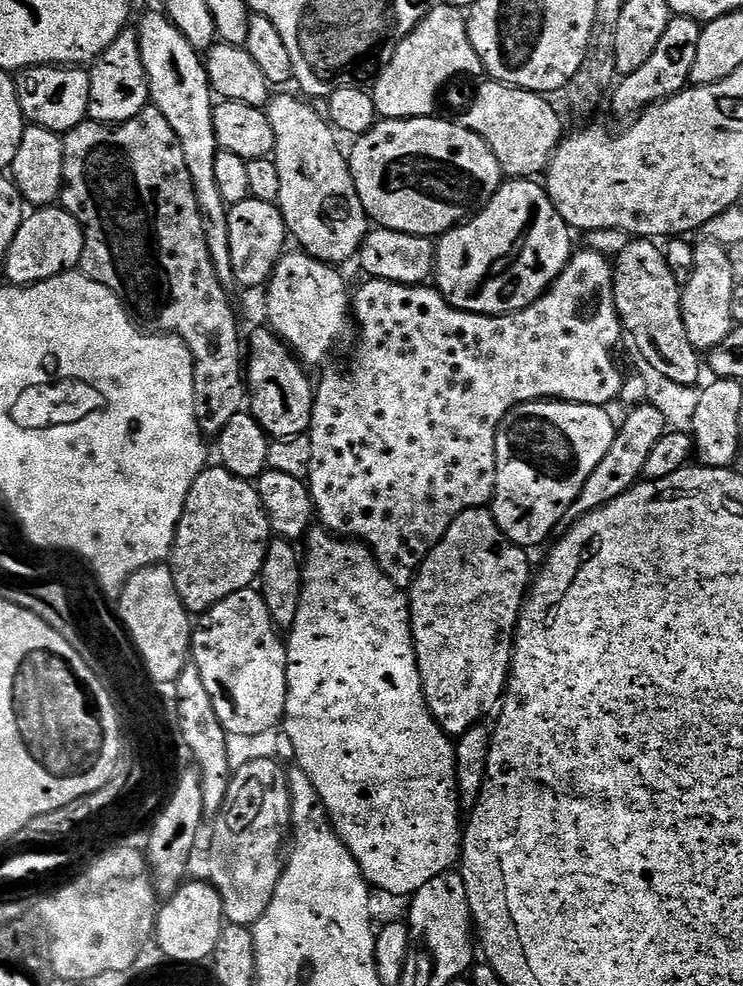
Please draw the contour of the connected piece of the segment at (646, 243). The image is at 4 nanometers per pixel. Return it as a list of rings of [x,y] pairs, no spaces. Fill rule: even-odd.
[[[648,238],[631,239],[613,263],[615,308],[621,327],[630,334],[643,363],[677,384],[695,387],[699,382],[702,358],[693,343],[681,314],[682,286],[666,265],[661,247]]]

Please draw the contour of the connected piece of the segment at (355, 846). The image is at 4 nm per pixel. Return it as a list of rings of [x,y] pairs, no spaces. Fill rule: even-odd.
[[[327,530],[316,531],[309,531],[306,537],[308,553],[303,553],[302,556],[302,583],[298,614],[294,618],[292,627],[286,632],[288,693],[282,728],[289,735],[290,743],[294,746],[295,767],[301,768],[306,778],[314,782],[314,790],[318,790],[318,798],[322,798],[322,806],[328,812],[332,829],[336,831],[338,838],[342,838],[350,854],[354,854],[364,879],[375,891],[377,888],[378,891],[389,892],[392,896],[408,898],[421,889],[426,882],[430,882],[430,879],[451,871],[462,854],[463,823],[462,816],[460,820],[462,809],[457,794],[455,743],[438,726],[424,700],[422,678],[416,665],[416,651],[412,641],[412,609],[405,589],[394,586],[394,582],[386,578],[386,574],[380,569],[378,562],[372,557],[372,551],[366,545],[351,538],[333,536]]]

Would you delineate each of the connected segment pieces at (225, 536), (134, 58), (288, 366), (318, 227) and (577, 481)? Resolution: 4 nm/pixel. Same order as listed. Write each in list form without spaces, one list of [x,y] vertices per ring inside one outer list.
[[[223,466],[212,467],[205,467],[204,471],[198,474],[194,486],[190,486],[190,494],[186,498],[182,518],[178,522],[170,557],[174,586],[178,586],[178,594],[192,614],[208,612],[218,602],[230,598],[230,594],[253,587],[268,553],[268,541],[274,536],[260,495],[256,492],[255,483],[230,474]]]
[[[129,26],[101,54],[90,68],[90,110],[89,117],[99,124],[121,124],[134,118],[141,110],[149,107],[148,79],[142,66],[140,38],[135,27]]]
[[[271,330],[256,332],[246,340],[246,392],[250,397],[252,417],[263,426],[269,437],[281,440],[291,436],[303,436],[312,421],[313,381],[308,381],[309,373],[305,365],[296,358],[296,353]]]
[[[273,95],[266,105],[270,118],[270,126],[274,126],[276,150],[274,159],[278,166],[278,179],[282,181],[280,191],[280,212],[288,227],[291,239],[296,240],[301,249],[313,256],[315,260],[322,260],[333,266],[344,266],[348,259],[359,253],[362,242],[368,237],[370,221],[362,202],[358,198],[358,190],[354,186],[352,172],[348,169],[347,155],[340,153],[337,133],[331,123],[323,115],[320,116],[299,95]]]
[[[535,400],[533,404],[517,404],[502,418],[496,435],[496,494],[490,511],[506,538],[525,550],[532,550],[552,531],[561,527],[566,510],[574,506],[574,498],[582,494],[586,478],[594,474],[598,462],[606,458],[610,442],[614,442],[617,421],[612,421],[607,407],[589,404],[565,404],[550,400]]]

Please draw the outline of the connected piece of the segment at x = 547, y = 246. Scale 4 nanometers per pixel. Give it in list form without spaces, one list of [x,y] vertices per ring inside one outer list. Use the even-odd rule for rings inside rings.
[[[532,178],[505,179],[490,202],[479,212],[435,241],[434,284],[450,306],[483,316],[505,316],[511,312],[521,312],[544,295],[562,274],[562,270],[566,270],[574,255],[573,229],[569,228],[562,214],[558,214],[553,206],[547,187],[543,183],[536,183],[540,182]]]

